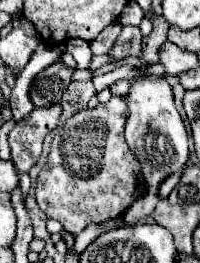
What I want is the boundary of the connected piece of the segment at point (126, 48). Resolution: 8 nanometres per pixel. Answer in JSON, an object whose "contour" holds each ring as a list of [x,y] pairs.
{"contour":[[[124,27],[120,37],[116,39],[116,45],[112,47],[110,55],[116,61],[122,61],[124,57],[139,57],[139,45],[142,41],[140,27]]]}

